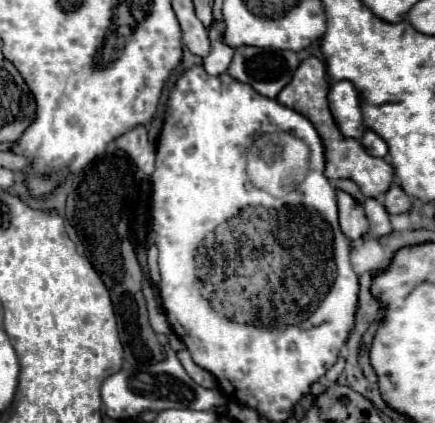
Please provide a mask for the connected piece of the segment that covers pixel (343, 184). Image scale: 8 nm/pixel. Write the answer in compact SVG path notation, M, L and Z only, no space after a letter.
M338 179L338 181L336 181L336 189L352 195L358 203L364 203L364 201L366 201L366 197L362 195L362 191L358 191L358 185L356 185L354 181L350 181L350 179Z

